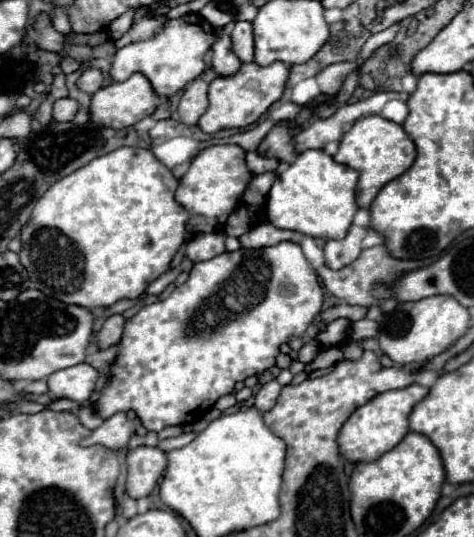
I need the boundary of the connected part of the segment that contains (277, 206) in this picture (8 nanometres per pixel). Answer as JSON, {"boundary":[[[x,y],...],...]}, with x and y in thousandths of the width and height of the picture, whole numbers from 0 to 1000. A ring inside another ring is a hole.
{"boundary":[[[639,281],[576,341],[559,385],[563,408],[589,426],[631,430],[652,441],[686,449],[724,445],[757,389],[749,378],[749,345],[753,318],[741,311],[703,300],[703,292],[681,281]]]}

